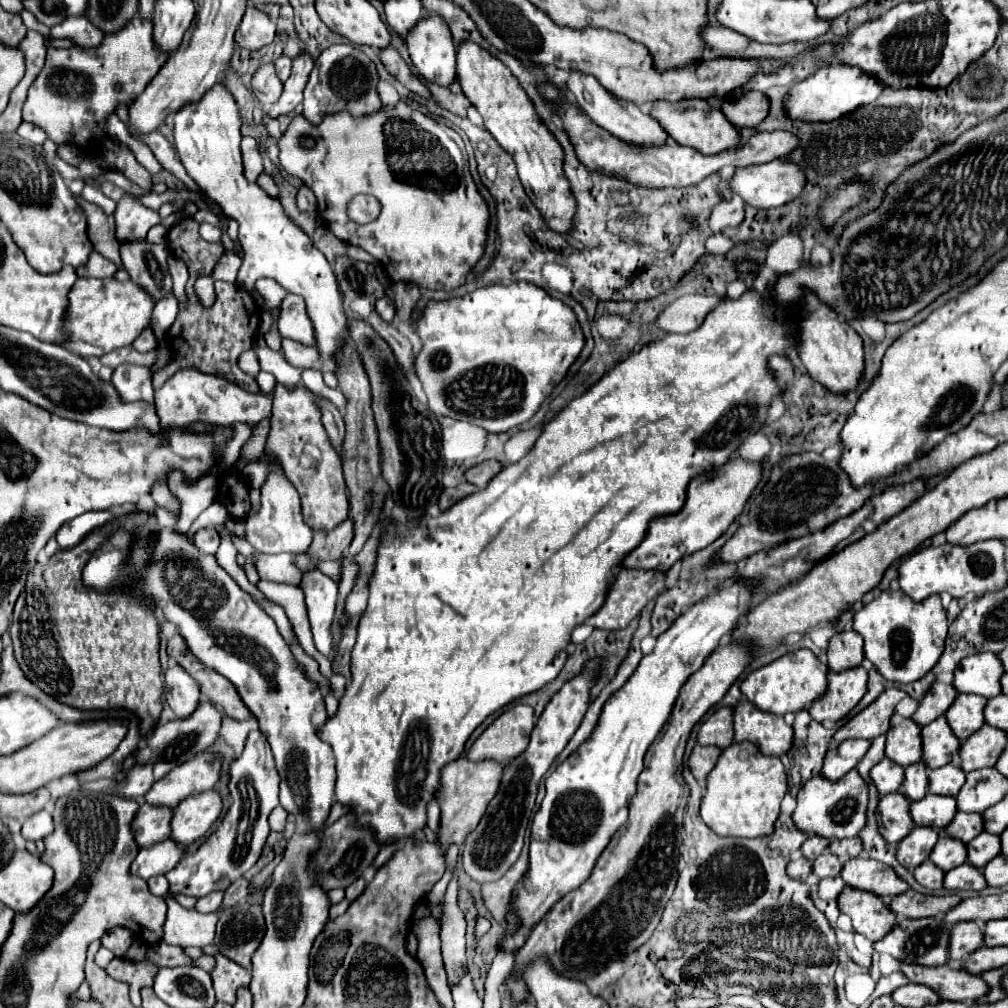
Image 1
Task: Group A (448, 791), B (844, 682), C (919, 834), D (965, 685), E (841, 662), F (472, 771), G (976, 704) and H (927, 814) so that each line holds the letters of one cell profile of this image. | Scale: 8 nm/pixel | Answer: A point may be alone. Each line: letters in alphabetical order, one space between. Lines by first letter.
A F
B
C
D
E
G
H

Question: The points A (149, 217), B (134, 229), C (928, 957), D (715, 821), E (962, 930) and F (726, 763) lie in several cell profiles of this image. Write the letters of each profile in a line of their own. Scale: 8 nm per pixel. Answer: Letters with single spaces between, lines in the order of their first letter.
A B
C
D F
E

